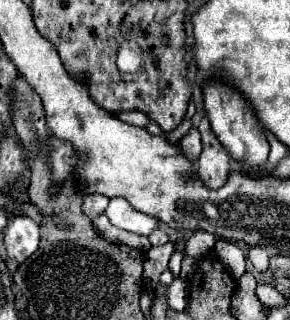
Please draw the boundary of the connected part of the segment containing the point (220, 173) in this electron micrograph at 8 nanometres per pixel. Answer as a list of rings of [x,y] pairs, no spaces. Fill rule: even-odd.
[[[201,118],[199,122],[199,132],[201,132],[201,142],[203,142],[203,152],[199,160],[195,162],[197,166],[197,178],[207,186],[207,188],[221,188],[231,172],[231,160],[227,152],[223,152],[223,146],[219,144],[217,136],[211,132],[209,120]]]

